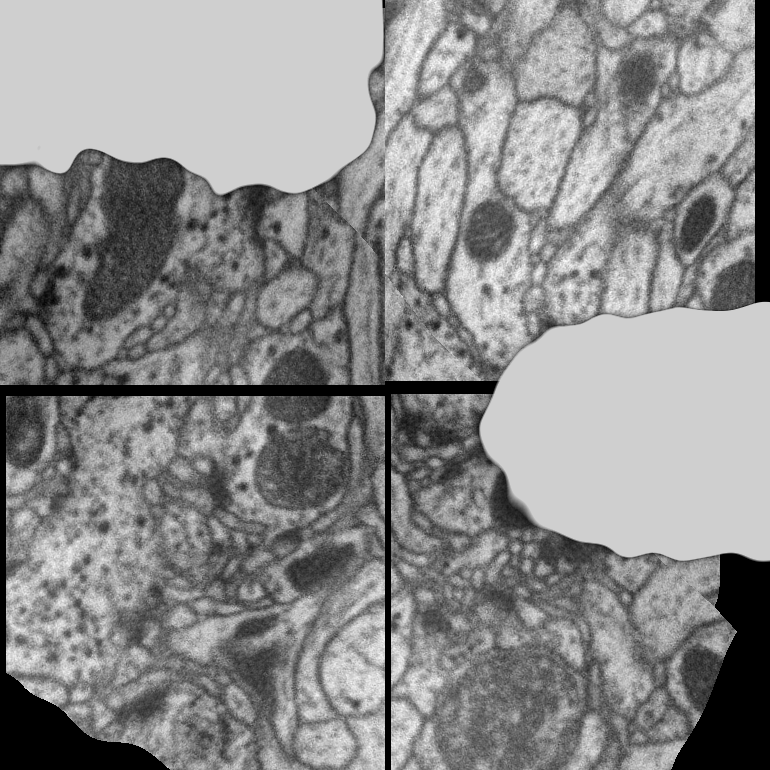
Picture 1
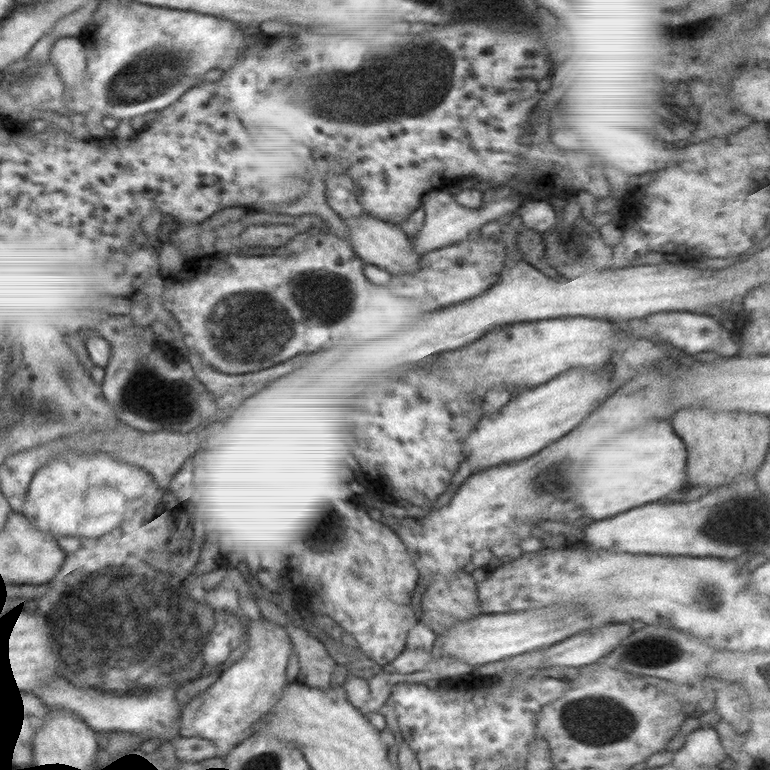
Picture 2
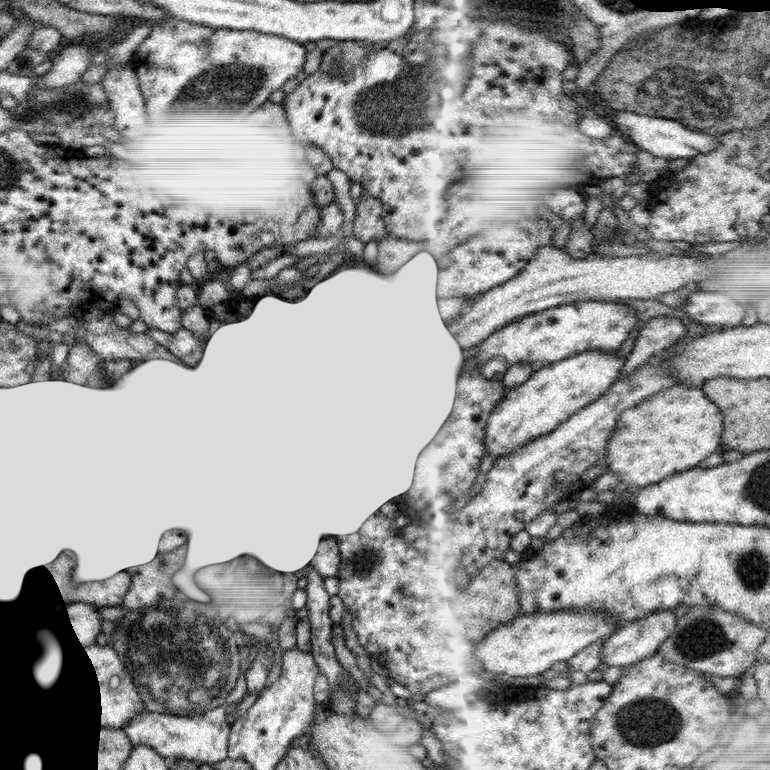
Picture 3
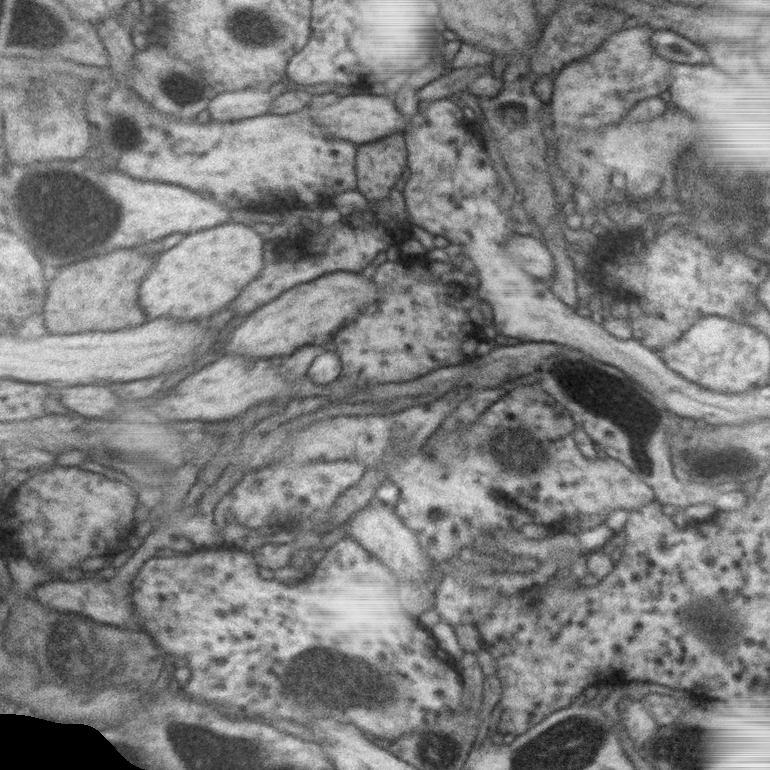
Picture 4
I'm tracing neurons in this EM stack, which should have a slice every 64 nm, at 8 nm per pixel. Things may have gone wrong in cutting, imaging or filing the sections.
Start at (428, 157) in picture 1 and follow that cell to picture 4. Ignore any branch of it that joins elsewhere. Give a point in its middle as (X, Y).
(313, 312)

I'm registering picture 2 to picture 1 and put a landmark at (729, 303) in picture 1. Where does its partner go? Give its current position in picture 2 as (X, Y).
(579, 718)

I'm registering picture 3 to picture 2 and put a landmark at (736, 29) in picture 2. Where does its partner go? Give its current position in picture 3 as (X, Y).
(763, 19)

